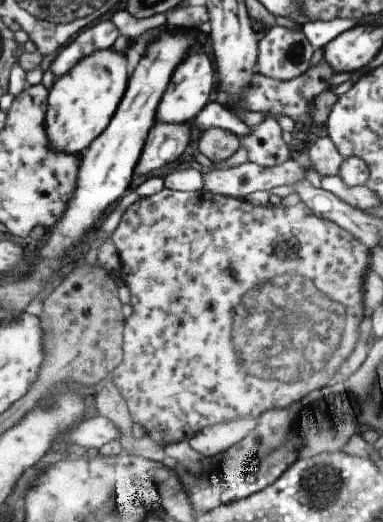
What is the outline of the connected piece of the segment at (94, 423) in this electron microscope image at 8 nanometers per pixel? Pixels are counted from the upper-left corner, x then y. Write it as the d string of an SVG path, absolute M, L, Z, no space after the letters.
M90 417L82 420L76 427L72 428L70 439L84 449L100 449L110 441L121 437L118 428L106 417Z

